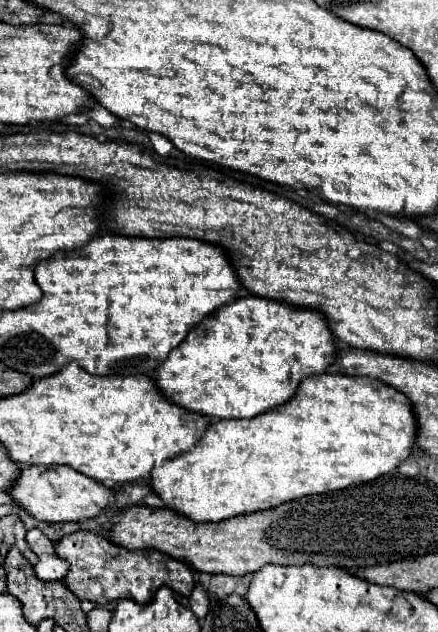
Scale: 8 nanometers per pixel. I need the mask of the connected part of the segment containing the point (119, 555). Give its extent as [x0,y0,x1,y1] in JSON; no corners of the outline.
[55,530,195,606]

